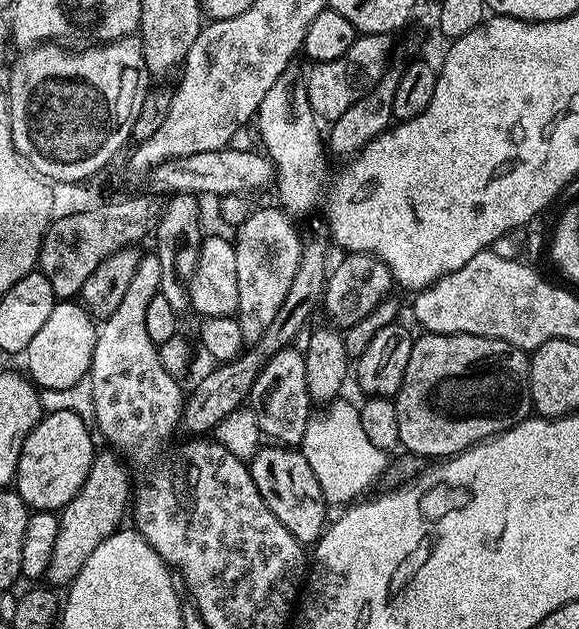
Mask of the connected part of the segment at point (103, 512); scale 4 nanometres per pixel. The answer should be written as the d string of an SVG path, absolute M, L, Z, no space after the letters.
M115 451L97 452L90 463L90 471L74 499L59 510L60 526L58 539L54 542L54 552L50 555L46 581L52 587L67 587L82 571L82 563L90 559L94 547L121 528L123 519L130 509L130 485L128 489L128 469L125 458Z

